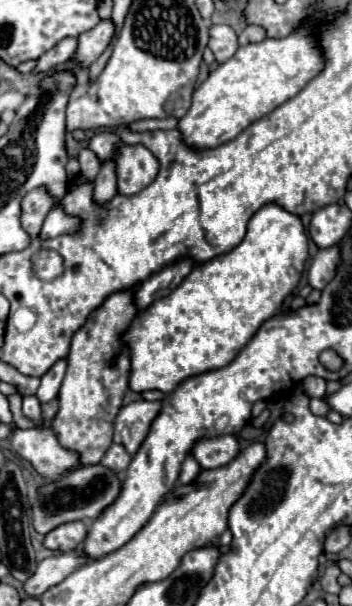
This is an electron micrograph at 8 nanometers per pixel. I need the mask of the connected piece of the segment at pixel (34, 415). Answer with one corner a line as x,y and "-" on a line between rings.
23,396
23,414
31,420
41,420
41,404
35,396

